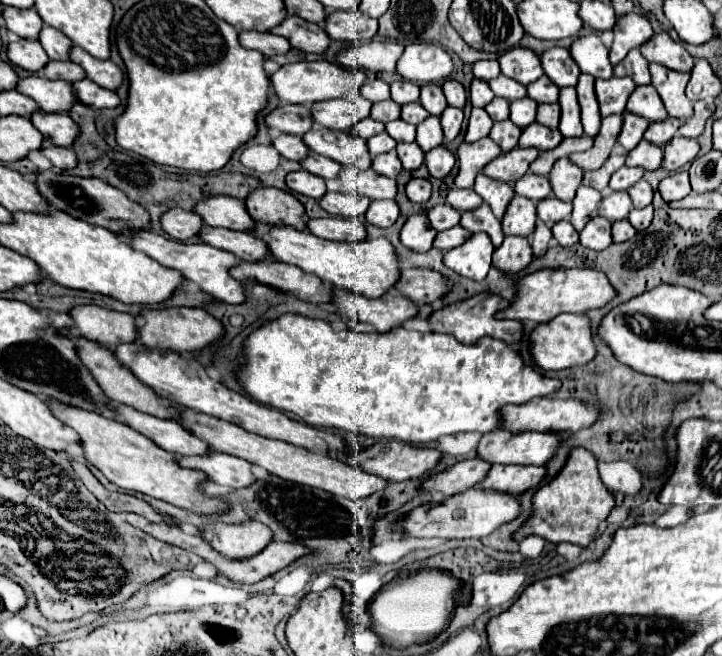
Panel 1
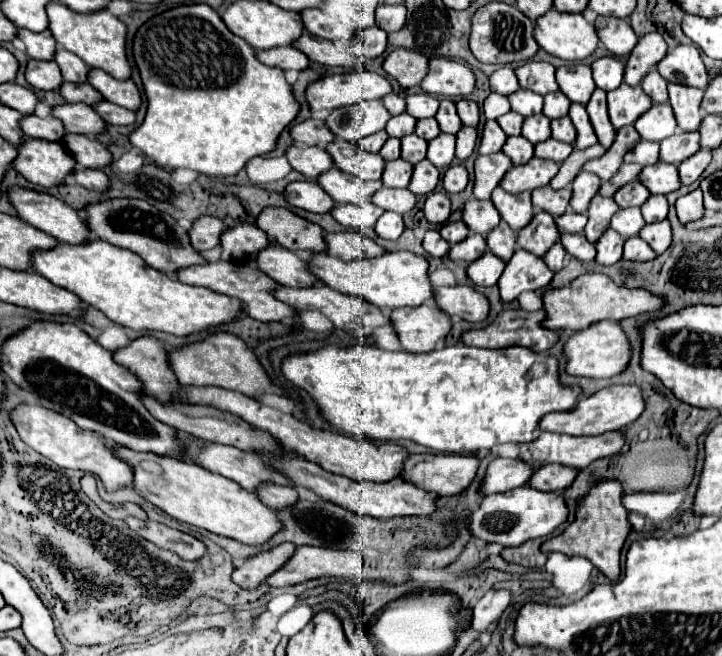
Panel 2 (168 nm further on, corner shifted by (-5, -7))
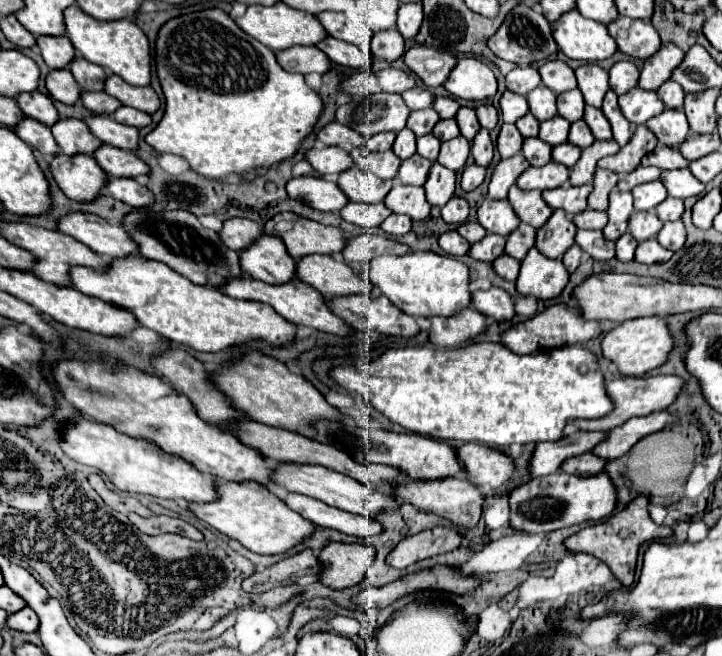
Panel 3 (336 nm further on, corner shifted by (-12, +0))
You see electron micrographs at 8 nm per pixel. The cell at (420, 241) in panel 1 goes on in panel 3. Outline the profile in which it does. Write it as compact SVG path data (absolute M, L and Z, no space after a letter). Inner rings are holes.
M446 231L440 235L440 247L450 253L450 255L466 255L468 249L470 249L470 243L464 241L464 237L458 235L458 231Z

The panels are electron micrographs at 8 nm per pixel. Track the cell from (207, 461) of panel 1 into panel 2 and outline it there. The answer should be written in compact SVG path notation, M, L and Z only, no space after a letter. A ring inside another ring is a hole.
M263 484L255 494L257 494L265 504L269 504L269 508L273 508L273 510L291 508L291 506L297 504L297 500L299 500L295 488L277 486L277 484Z

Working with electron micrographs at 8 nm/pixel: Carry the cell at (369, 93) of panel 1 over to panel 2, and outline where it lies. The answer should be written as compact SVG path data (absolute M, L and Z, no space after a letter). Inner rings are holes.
M387 94L383 98L383 104L385 108L395 116L395 114L403 114L405 112L405 98L403 96L397 96L397 94Z

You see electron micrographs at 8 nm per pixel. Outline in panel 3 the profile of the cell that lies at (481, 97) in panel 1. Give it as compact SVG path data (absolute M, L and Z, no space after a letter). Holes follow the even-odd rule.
M504 91L502 97L500 97L500 111L502 111L502 121L504 123L514 123L516 119L522 117L522 113L528 111L528 103L518 93Z

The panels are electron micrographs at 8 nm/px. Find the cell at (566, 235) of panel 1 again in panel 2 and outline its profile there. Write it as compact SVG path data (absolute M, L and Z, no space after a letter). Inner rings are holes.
M569 234L569 236L561 236L561 244L567 248L567 254L571 254L577 260L583 262L593 262L595 260L595 244L589 244L587 238L583 234Z

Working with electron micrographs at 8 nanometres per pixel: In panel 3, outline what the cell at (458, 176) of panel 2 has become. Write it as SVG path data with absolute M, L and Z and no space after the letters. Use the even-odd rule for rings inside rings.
M468 165L464 167L462 171L462 177L460 177L460 187L468 193L468 191L474 191L486 177L486 169L484 167L478 167L478 165Z

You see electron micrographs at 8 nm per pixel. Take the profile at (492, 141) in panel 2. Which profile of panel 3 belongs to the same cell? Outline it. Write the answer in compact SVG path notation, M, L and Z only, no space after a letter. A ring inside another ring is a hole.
M504 123L504 125L500 127L498 141L496 141L496 149L498 149L500 157L506 159L506 157L512 157L514 153L518 153L520 147L522 147L522 139L524 139L524 137L522 137L520 131L516 129L516 125Z

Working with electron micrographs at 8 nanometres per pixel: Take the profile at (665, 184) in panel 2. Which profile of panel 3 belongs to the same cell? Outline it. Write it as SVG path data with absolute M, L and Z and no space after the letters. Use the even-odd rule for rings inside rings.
M688 167L684 169L668 169L660 173L660 181L664 183L664 187L668 189L668 195L676 197L676 199L686 199L686 197L698 197L700 193L704 193L704 183L700 183Z

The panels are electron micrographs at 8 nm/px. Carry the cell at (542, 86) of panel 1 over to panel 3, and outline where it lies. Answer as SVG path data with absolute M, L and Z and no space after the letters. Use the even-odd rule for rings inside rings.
M572 89L566 93L560 93L556 97L556 105L558 105L558 115L568 119L568 121L578 121L584 115L584 99L580 89Z

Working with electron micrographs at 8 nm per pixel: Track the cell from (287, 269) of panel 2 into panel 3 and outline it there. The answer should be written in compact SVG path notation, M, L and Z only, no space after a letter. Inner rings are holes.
M306 255L296 259L296 277L324 295L362 293L374 297L376 291L350 265L334 261L330 255Z

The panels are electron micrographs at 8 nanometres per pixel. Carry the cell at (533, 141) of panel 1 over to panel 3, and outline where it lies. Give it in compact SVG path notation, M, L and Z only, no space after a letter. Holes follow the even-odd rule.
M562 143L562 145L552 147L552 159L566 167L572 167L578 161L578 157L580 157L580 149L572 143Z

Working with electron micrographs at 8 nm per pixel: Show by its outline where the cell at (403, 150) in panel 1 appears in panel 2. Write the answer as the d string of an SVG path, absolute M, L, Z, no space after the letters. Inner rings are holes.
M421 160L419 164L415 164L409 190L415 196L427 196L437 188L437 182L439 182L439 170L429 160Z

